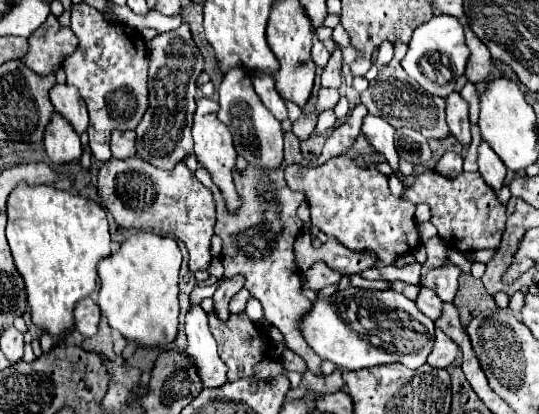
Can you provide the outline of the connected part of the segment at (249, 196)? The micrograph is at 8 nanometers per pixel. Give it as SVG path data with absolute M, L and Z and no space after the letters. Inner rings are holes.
M363 104L355 106L351 110L351 116L329 134L327 144L324 144L320 156L313 162L303 160L303 156L299 152L297 136L293 132L285 132L283 134L285 136L285 158L277 168L259 168L255 164L247 164L247 168L243 172L239 172L235 168L233 182L241 196L241 206L235 214L231 214L227 210L227 206L223 202L223 194L217 188L217 184L211 180L211 174L207 172L207 168L201 166L195 170L195 176L213 192L215 202L217 202L215 234L223 240L221 262L225 266L225 276L235 276L235 274L245 276L245 288L263 304L265 320L281 330L281 334L285 336L285 344L295 354L299 354L307 362L309 372L313 372L317 376L321 376L321 370L319 370L321 360L319 360L319 356L315 356L315 352L311 352L311 348L307 348L307 342L303 340L303 336L299 336L299 330L297 330L299 316L303 312L307 312L307 308L311 308L311 300L303 296L301 270L299 270L299 266L295 262L295 254L293 254L293 244L303 228L295 210L305 200L305 196L299 192L291 192L287 188L287 184L283 180L283 170L287 164L318 167L331 160L333 156L345 152L351 146L351 142L359 136L365 116L367 116L367 108Z

